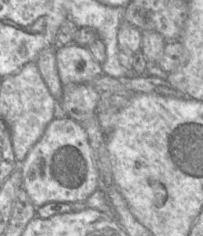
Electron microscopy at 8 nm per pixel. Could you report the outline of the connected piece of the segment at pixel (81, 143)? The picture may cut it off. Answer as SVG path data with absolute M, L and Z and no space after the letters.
M65 117L52 119L42 137L30 149L23 162L18 164L22 174L22 187L35 208L47 203L85 202L98 188L98 171L93 160L93 152L82 124Z

